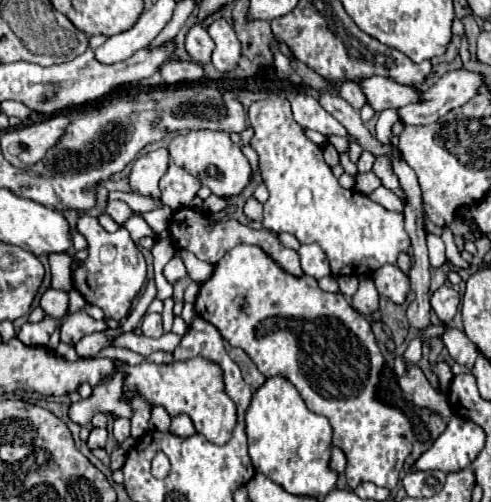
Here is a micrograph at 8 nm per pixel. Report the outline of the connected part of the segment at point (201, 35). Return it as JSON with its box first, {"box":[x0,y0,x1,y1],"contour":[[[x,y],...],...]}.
{"box":[185,24,215,66],"contour":[[[193,24],[189,28],[189,32],[187,32],[185,48],[187,48],[191,60],[193,62],[199,62],[203,66],[203,64],[209,64],[211,62],[211,52],[213,52],[215,44],[211,42],[207,30],[201,24]]]}

